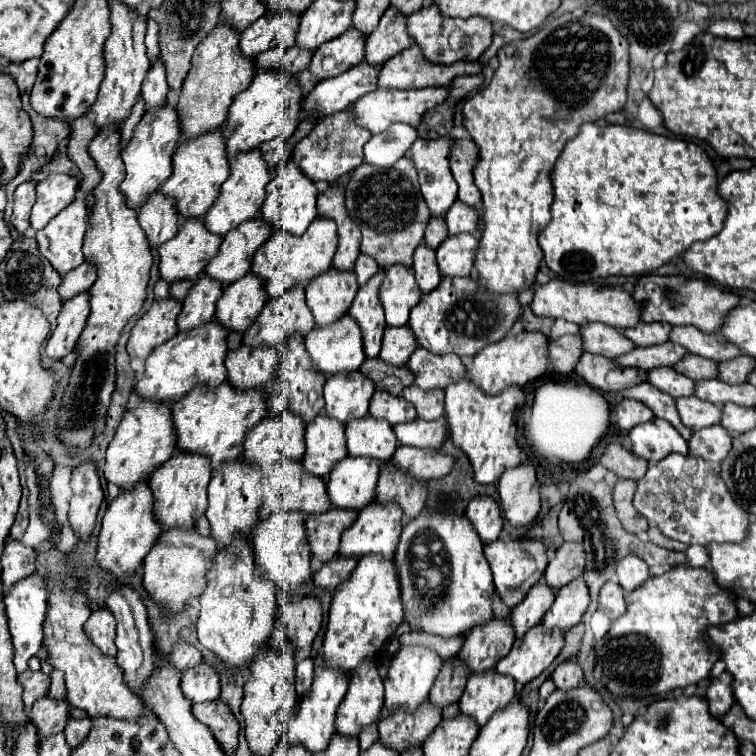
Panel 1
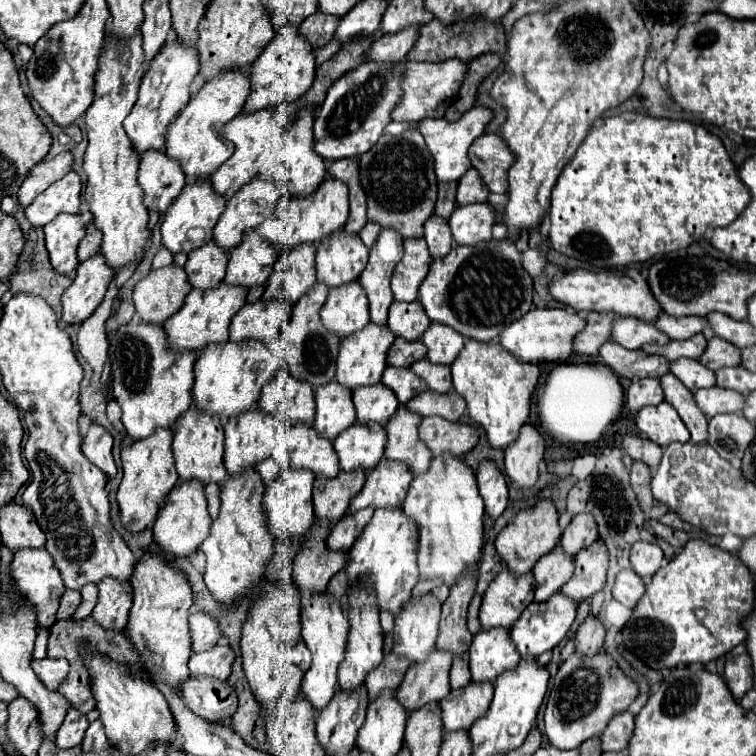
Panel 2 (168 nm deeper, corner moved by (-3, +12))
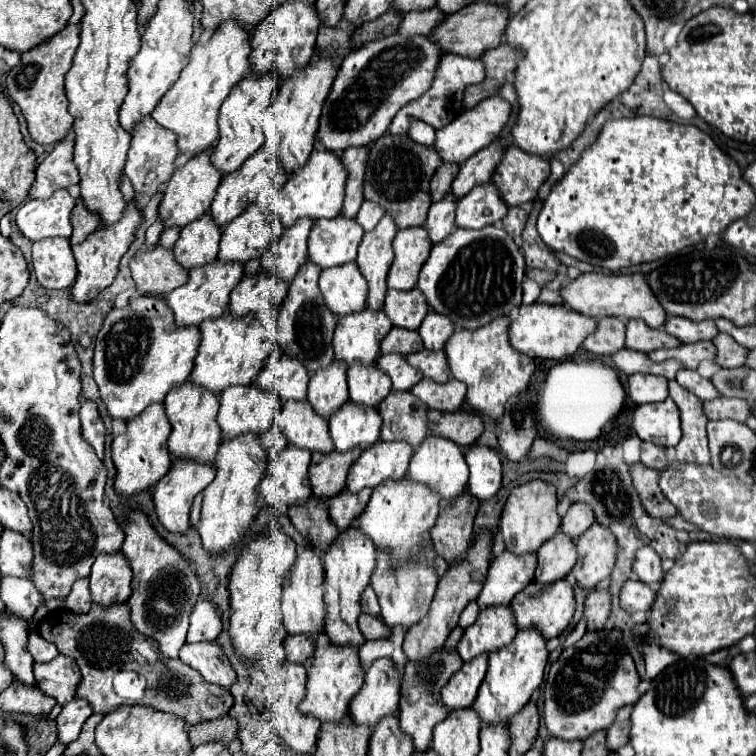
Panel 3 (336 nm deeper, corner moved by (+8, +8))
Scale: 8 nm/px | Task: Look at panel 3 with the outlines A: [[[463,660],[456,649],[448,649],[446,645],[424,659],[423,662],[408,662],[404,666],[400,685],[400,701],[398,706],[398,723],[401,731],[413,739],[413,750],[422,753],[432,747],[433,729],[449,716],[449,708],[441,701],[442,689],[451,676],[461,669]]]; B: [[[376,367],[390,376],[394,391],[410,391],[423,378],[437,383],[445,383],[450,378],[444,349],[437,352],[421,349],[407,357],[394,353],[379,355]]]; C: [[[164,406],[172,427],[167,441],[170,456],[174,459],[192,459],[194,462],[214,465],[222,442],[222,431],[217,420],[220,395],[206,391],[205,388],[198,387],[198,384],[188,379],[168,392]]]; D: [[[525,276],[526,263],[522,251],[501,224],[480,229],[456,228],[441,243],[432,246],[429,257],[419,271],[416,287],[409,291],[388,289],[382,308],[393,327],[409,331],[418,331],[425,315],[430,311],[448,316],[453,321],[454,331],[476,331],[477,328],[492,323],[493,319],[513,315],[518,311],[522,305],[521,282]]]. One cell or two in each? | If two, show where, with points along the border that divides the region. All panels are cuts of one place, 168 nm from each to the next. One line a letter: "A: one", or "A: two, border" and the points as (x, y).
A: one
B: two, border (406, 357), (415, 367), (424, 377)
C: one
D: two, border (415, 287), (424, 296), (425, 303), (430, 310)

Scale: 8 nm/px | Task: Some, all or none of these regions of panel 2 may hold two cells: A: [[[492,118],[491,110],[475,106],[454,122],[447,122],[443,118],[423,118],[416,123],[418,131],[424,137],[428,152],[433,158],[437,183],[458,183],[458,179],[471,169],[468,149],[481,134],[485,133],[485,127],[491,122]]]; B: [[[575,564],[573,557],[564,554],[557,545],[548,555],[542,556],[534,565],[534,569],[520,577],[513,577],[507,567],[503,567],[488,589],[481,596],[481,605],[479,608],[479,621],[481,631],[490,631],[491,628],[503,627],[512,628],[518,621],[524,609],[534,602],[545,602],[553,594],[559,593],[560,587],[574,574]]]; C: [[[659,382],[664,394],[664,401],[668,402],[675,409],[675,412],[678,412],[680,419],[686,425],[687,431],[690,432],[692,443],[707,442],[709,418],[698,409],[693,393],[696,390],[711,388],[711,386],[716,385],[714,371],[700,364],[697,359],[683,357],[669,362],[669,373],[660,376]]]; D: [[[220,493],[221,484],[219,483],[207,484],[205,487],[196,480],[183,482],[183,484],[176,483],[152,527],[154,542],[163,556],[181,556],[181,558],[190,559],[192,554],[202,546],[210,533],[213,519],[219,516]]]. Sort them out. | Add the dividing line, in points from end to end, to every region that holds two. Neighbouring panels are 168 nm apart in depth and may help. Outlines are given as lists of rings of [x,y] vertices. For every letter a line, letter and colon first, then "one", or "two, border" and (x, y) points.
A: one
B: two, border (532, 571), (534, 581), (533, 600)
C: two, border (669, 373), (673, 373), (693, 392)
D: two, border (205, 487), (206, 508), (212, 519)

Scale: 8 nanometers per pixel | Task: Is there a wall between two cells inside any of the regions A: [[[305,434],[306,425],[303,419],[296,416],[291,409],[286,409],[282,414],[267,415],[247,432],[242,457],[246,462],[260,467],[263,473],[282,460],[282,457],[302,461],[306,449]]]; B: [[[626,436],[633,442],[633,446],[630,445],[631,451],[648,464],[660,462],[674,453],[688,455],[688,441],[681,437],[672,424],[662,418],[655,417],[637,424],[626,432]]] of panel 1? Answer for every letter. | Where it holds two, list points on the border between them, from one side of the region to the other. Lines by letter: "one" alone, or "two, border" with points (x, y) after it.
A: one
B: one

